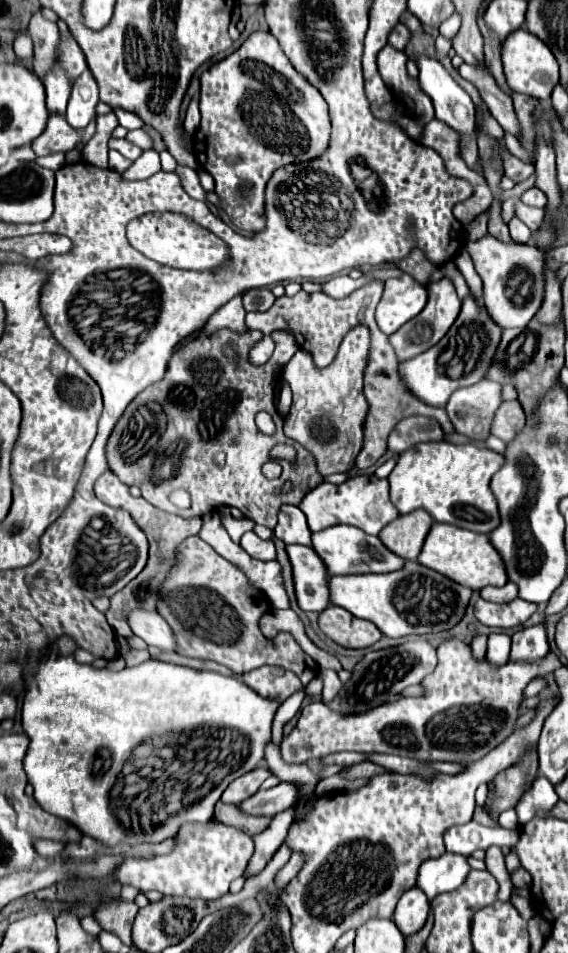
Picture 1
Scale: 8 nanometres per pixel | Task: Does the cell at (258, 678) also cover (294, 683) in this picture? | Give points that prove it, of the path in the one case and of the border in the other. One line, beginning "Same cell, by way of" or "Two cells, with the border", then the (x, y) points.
Same cell, by way of (275, 691)

